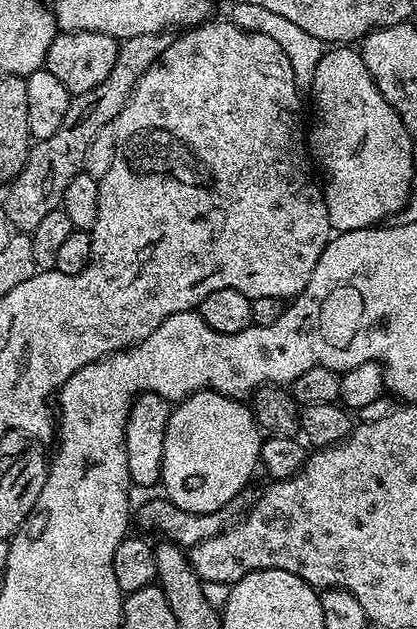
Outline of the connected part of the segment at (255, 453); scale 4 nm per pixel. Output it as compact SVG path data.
M212 389L201 393L191 393L173 408L164 440L162 455L162 489L165 489L167 500L173 505L182 507L191 513L213 513L230 499L234 499L243 489L249 488L252 472L260 465L260 442L262 430L252 417L252 410L243 400L235 396L227 397Z

